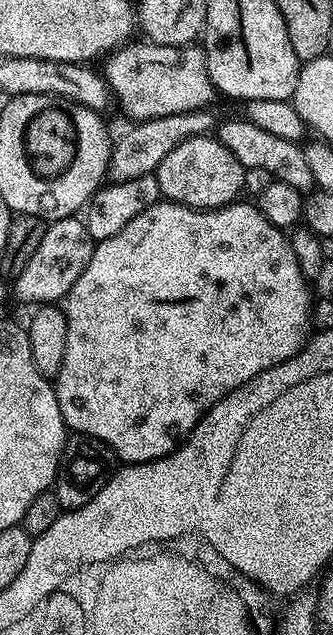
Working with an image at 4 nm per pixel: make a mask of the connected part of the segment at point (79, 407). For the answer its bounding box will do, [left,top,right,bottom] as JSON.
[53,200,313,464]

